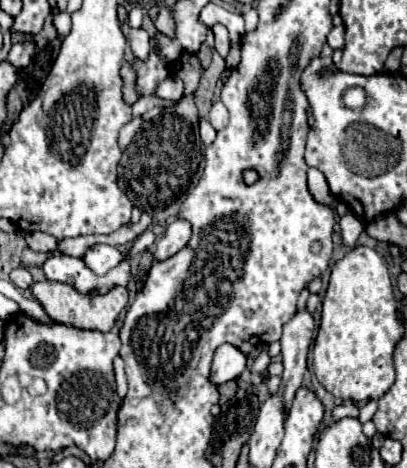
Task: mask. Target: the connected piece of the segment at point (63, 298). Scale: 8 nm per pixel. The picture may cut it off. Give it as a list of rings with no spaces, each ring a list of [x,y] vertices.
[[[40,281],[32,285],[34,297],[40,301],[42,309],[58,323],[66,323],[80,329],[96,329],[96,331],[110,331],[112,325],[118,319],[118,313],[128,303],[128,289],[126,287],[112,287],[108,293],[92,295],[92,293],[80,293],[78,289],[58,283],[58,281]]]

